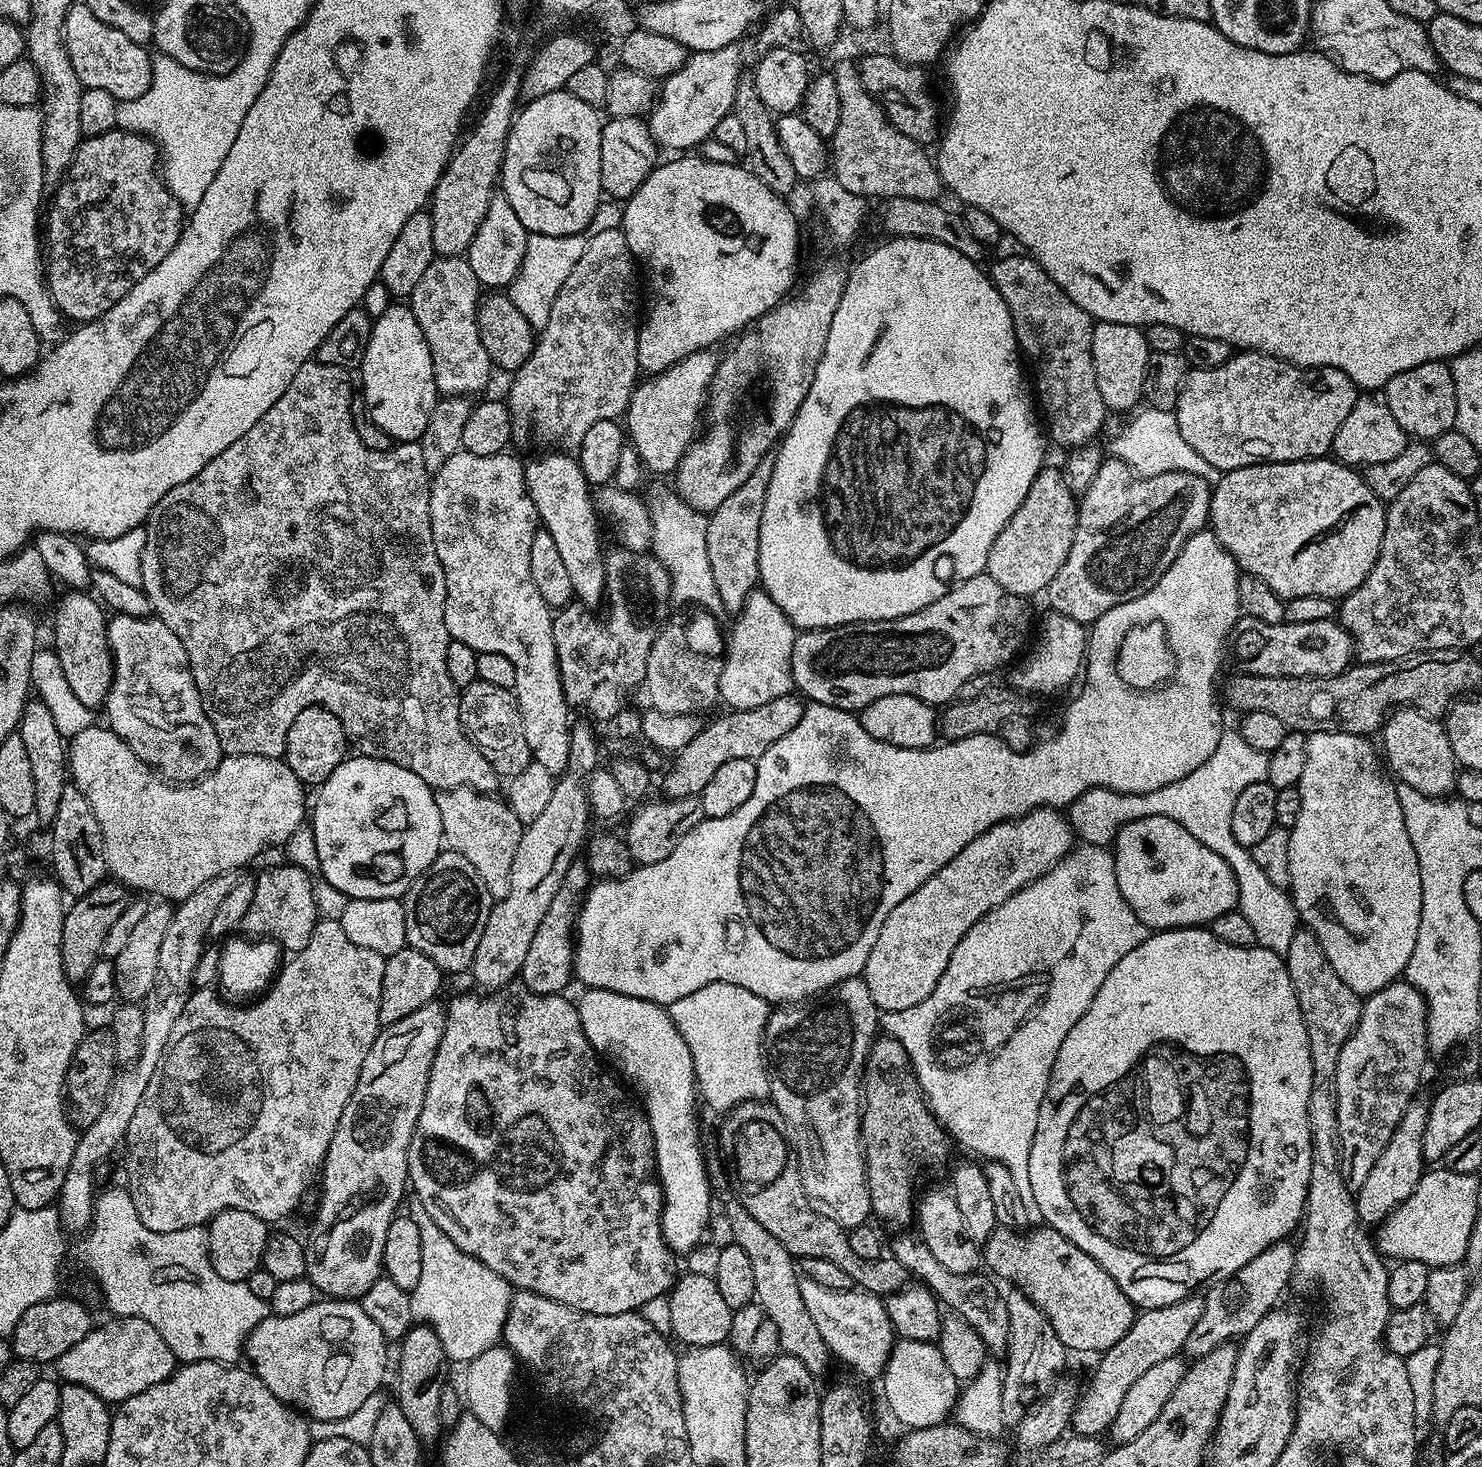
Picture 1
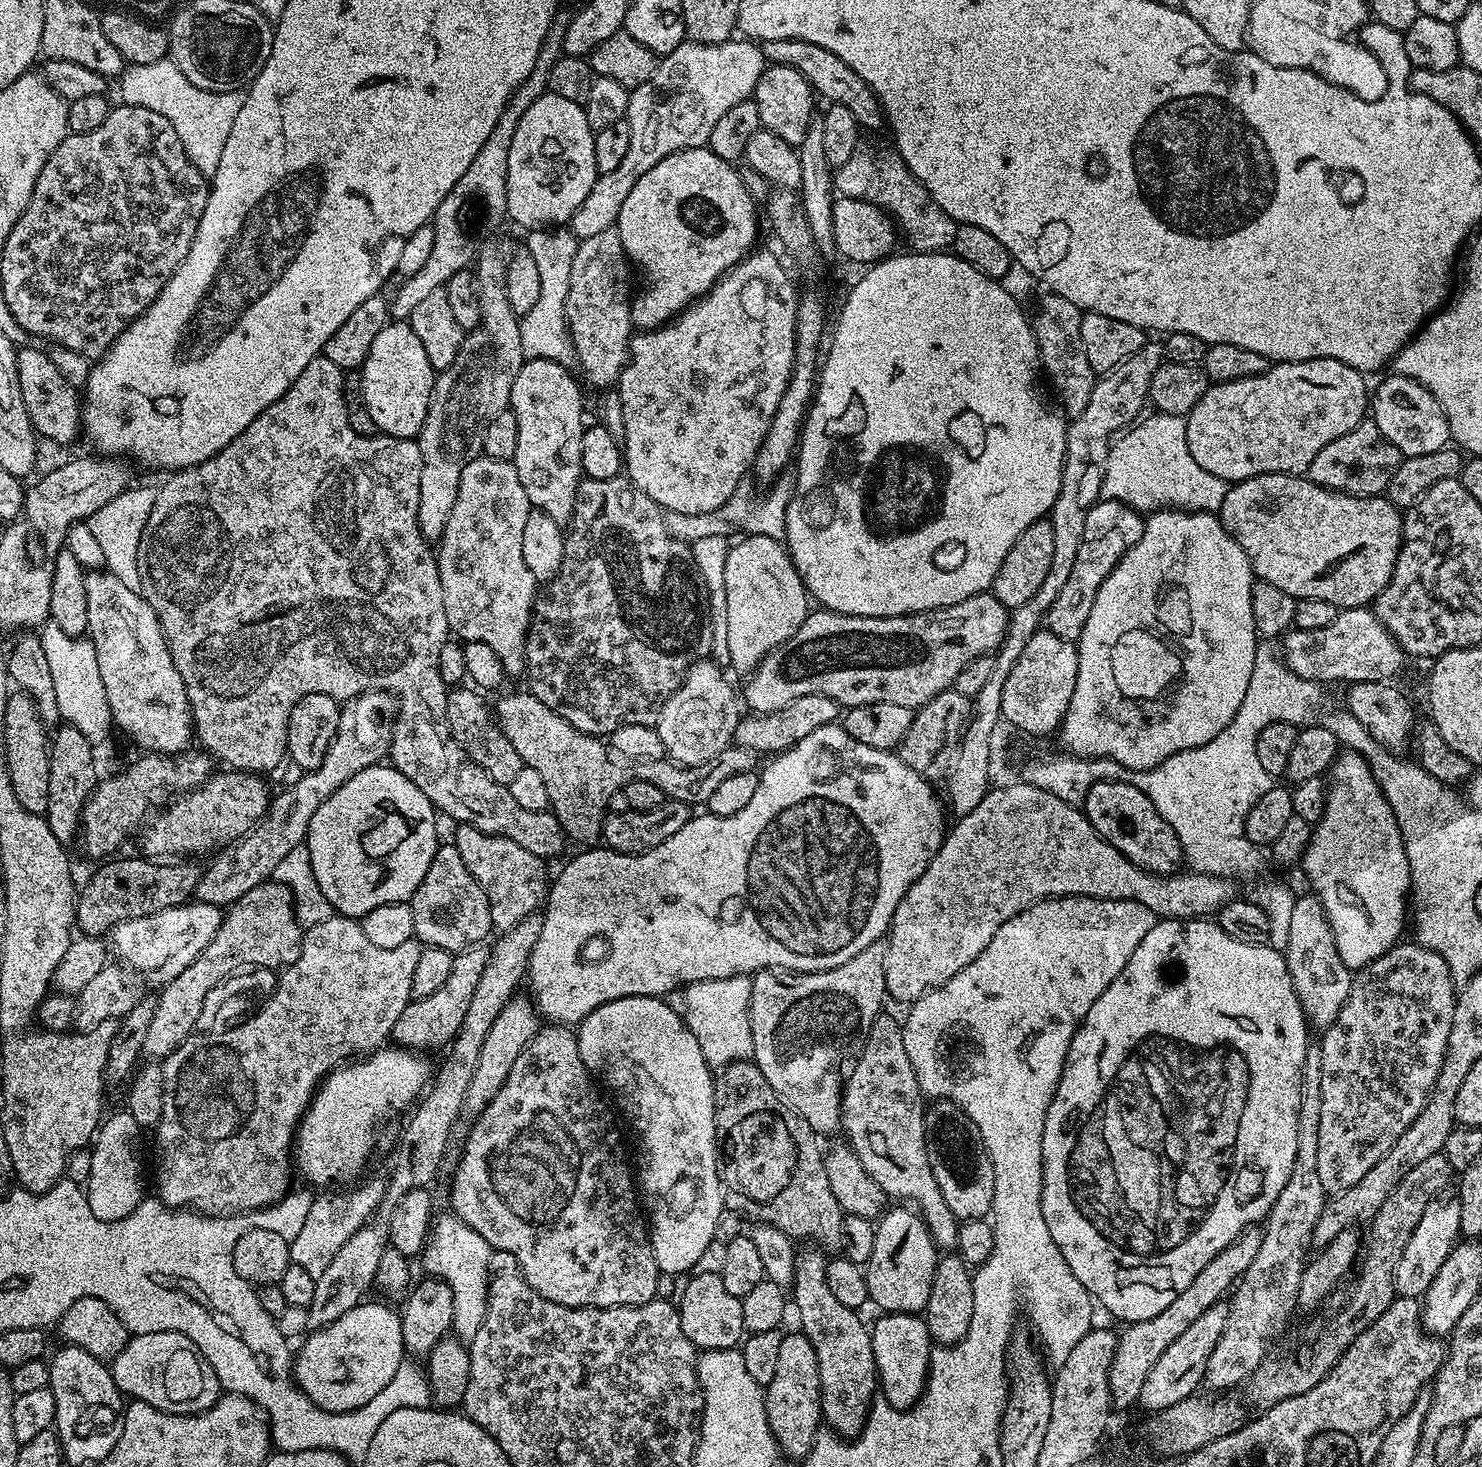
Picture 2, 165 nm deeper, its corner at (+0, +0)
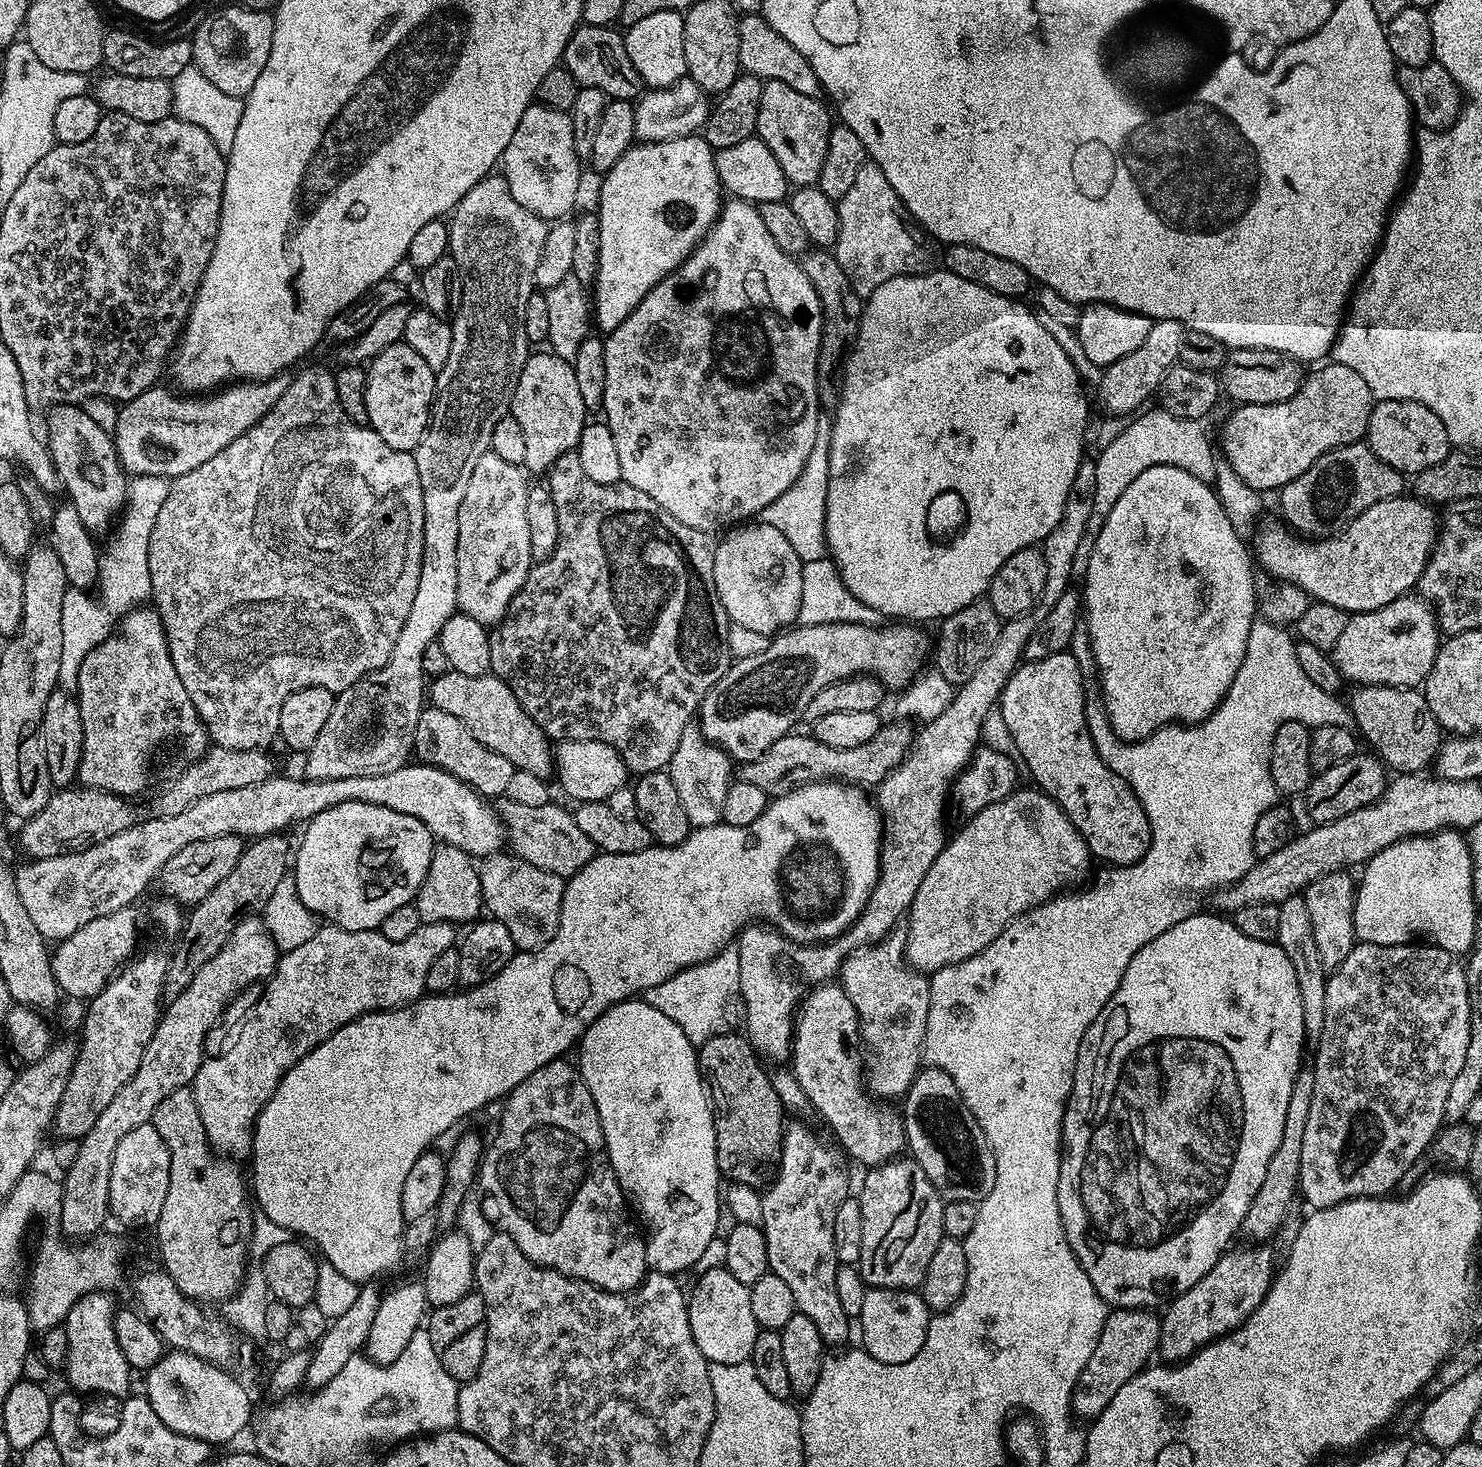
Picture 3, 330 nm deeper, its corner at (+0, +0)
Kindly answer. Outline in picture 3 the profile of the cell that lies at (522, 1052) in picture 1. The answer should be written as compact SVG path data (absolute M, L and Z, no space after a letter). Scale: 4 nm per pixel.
M564 1058L552 1060L534 1070L503 1101L500 1133L490 1140L480 1161L480 1205L493 1229L514 1238L518 1250L530 1262L553 1268L571 1280L598 1286L603 1292L632 1292L649 1271L644 1249L646 1240L641 1233L640 1236L636 1233L637 1221L610 1166L594 1098L590 1098L579 1067L566 1061Z

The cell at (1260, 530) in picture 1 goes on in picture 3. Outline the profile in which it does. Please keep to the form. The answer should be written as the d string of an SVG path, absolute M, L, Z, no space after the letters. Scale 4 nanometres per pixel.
M1401 494L1370 506L1347 524L1343 534L1332 534L1327 538L1301 538L1283 519L1261 519L1254 532L1254 556L1259 567L1261 564L1272 575L1269 577L1294 582L1294 586L1302 586L1313 601L1338 606L1338 610L1355 614L1373 612L1394 602L1399 596L1409 595L1419 585L1420 575L1437 539L1437 509L1415 495Z

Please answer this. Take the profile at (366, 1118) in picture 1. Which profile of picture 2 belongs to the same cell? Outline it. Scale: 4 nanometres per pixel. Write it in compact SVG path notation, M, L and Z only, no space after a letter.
M481 942L455 953L450 962L450 974L446 977L446 983L427 998L409 1000L406 1010L402 1010L398 1017L398 1022L394 1022L391 1039L399 1047L409 1050L440 1047L443 1049L451 1045L462 1026L462 1018L466 1018L466 1010L474 998L474 989L482 978L482 970L486 968L489 951L489 945Z

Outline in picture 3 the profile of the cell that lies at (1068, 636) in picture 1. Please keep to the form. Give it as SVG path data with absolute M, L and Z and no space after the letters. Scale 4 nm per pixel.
M1071 651L1059 652L1058 654L1050 654L1050 658L1042 658L1041 660L1029 660L1021 663L1006 682L1004 693L1000 696L998 709L1006 720L1009 727L1012 741L1015 744L1015 751L1020 752L1020 756L1024 759L1024 764L1028 767L1028 772L1033 776L1035 787L1039 791L1047 792L1052 799L1058 802L1058 806L1070 818L1070 822L1078 830L1078 834L1082 834L1082 838L1086 842L1086 846L1092 851L1093 857L1097 861L1105 860L1103 863L1108 866L1123 866L1125 864L1136 864L1144 856L1149 855L1152 848L1152 831L1150 830L1150 822L1146 818L1146 810L1142 806L1140 799L1134 794L1134 790L1122 778L1118 778L1118 774L1114 774L1114 770L1110 770L1106 766L1106 762L1102 762L1102 758L1096 753L1094 742L1090 738L1090 730L1088 729L1088 714L1084 710L1084 702L1086 693L1084 693L1084 684L1086 678L1080 673L1078 662L1072 656Z

